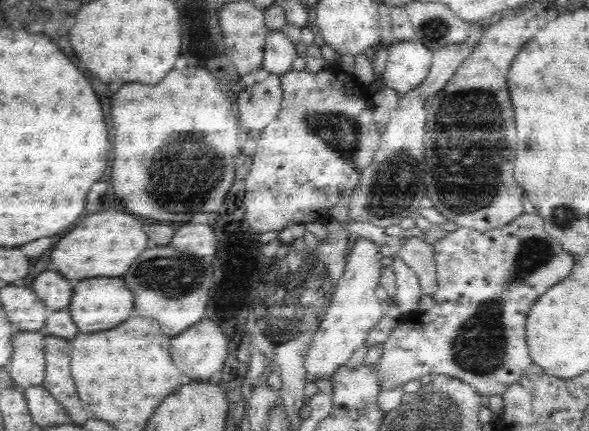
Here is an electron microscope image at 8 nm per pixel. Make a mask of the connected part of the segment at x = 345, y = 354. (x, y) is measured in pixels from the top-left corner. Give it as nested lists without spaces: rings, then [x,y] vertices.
[[[361,237],[351,243],[351,253],[346,256],[344,273],[333,287],[330,306],[320,323],[319,329],[311,336],[310,348],[304,357],[307,382],[317,378],[329,378],[339,368],[346,366],[355,350],[363,347],[369,332],[380,322],[383,305],[375,295],[380,286],[383,254],[375,242]]]

